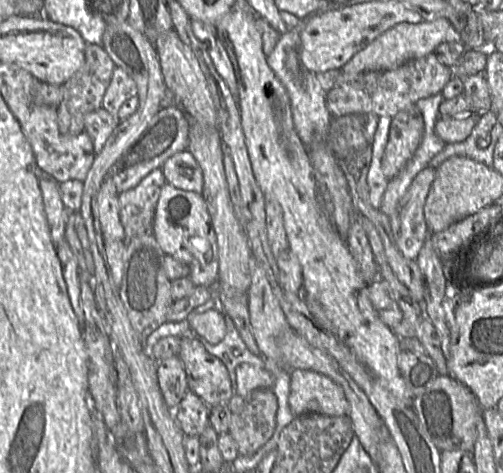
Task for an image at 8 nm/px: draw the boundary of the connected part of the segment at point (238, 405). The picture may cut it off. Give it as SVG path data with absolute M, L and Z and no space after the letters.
M257 388L245 395L234 394L228 401L231 420L228 432L237 443L239 454L253 455L272 437L276 428L278 400L272 388Z

